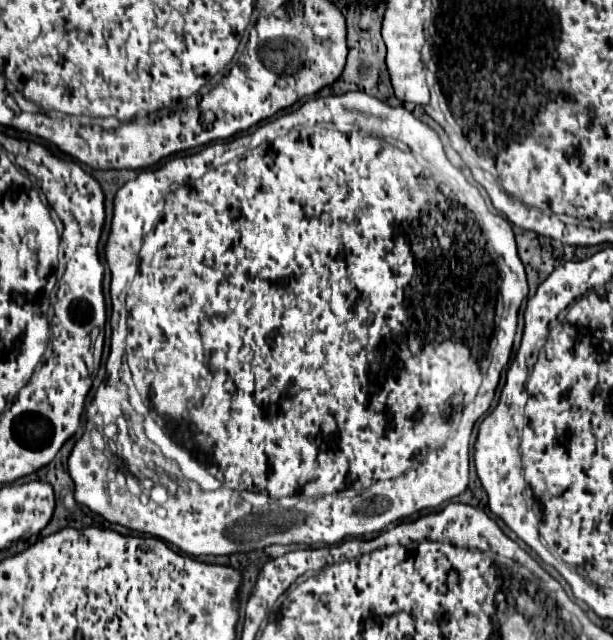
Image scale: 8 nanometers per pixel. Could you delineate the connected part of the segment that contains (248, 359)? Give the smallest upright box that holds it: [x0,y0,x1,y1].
[69,90,529,556]

